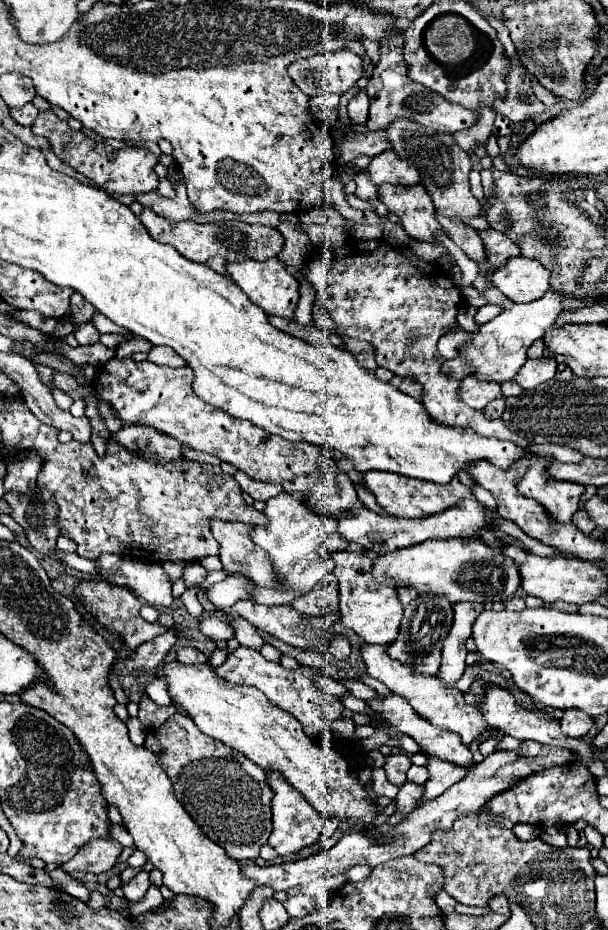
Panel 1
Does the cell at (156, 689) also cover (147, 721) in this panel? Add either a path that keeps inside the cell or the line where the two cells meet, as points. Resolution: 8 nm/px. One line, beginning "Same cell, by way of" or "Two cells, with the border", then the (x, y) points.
Two cells, with the border (144, 693), (148, 694), (148, 697), (151, 698), (153, 702), (159, 704), (159, 706), (167, 707), (170, 706), (172, 703)

